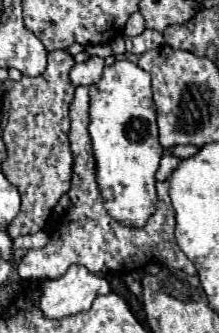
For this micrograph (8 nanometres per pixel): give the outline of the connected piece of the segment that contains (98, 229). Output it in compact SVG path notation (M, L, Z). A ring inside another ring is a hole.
M76 87L74 101L70 105L70 147L74 153L74 173L72 173L72 187L68 191L68 197L72 201L62 225L50 235L50 241L46 247L28 251L20 265L18 275L26 281L30 279L58 279L62 277L70 265L78 263L84 265L92 273L100 271L124 271L132 273L138 271L148 263L148 255L164 263L168 269L180 269L188 275L194 275L196 267L192 261L182 255L182 251L176 247L174 241L174 209L168 197L168 185L158 183L158 201L156 201L156 213L146 221L144 227L128 227L118 221L114 221L106 209L104 199L98 191L96 181L96 161L94 151L90 145L90 113L88 113L88 87Z

